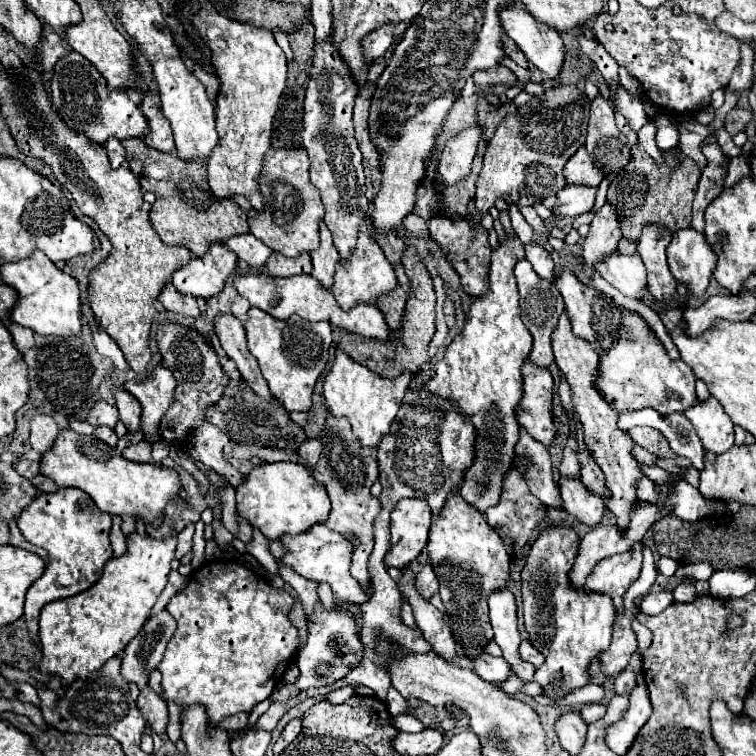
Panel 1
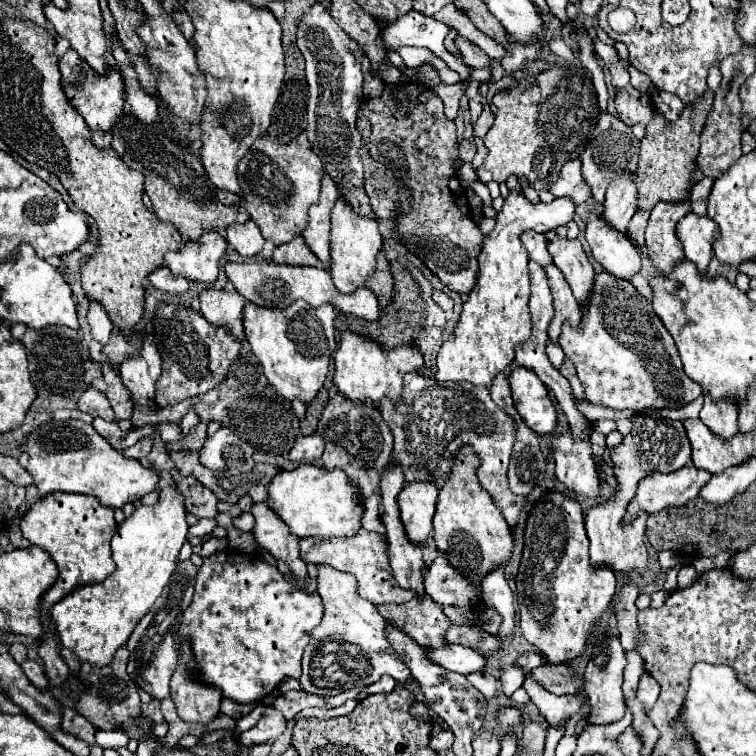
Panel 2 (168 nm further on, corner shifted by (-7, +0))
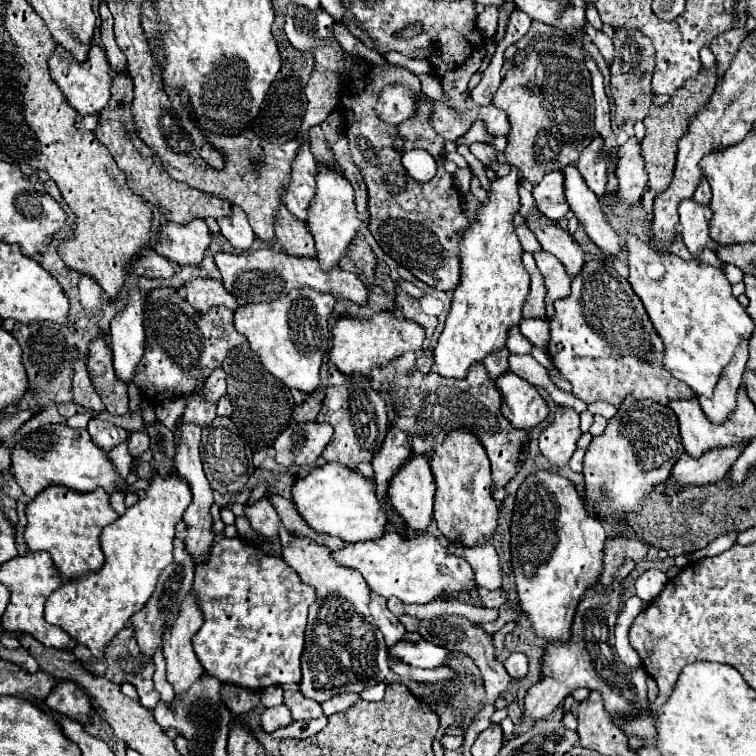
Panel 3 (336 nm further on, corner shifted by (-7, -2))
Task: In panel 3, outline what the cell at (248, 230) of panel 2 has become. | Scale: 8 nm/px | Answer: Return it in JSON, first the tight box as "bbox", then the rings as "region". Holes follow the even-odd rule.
{"bbox":[217,205,255,251],"region":[[[233,205],[233,213],[225,219],[217,221],[221,235],[237,249],[237,251],[247,251],[251,247],[251,243],[255,241],[255,233],[247,221],[247,215]]]}

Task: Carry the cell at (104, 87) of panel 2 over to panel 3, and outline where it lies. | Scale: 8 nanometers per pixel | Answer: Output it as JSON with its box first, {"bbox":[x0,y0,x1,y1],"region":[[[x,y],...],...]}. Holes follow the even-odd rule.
{"bbox":[49,45,111,117],"region":[[[61,45],[55,47],[53,55],[49,57],[49,75],[51,79],[57,83],[57,87],[61,89],[61,93],[65,95],[65,99],[69,101],[69,105],[73,105],[73,109],[85,117],[85,115],[97,115],[109,101],[109,89],[111,89],[111,67],[105,59],[105,51],[99,45],[91,45],[87,61],[85,63],[77,63],[73,59],[73,55],[69,55],[69,51],[65,51]]]}

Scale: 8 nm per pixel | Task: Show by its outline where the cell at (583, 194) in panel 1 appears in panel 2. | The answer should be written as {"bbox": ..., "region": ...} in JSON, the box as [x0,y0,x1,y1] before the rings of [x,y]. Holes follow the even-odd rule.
{"bbox":[437,191,577,387],"region":[[[511,191],[503,209],[497,215],[495,229],[485,237],[479,255],[479,279],[469,299],[463,303],[461,319],[453,335],[437,353],[437,381],[469,381],[479,387],[491,387],[497,373],[507,373],[515,363],[515,349],[531,337],[529,319],[529,275],[527,253],[519,235],[527,229],[551,231],[567,225],[575,215],[577,205],[567,197],[551,203],[529,203],[523,195]]]}

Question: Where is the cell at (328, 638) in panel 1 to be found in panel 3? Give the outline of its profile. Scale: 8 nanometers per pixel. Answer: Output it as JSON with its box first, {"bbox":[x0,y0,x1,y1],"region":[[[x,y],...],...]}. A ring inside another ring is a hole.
{"bbox":[281,535,391,703],"region":[[[291,535],[289,545],[281,549],[281,557],[305,583],[313,585],[317,593],[317,601],[309,611],[307,627],[313,633],[307,635],[309,631],[305,631],[303,679],[299,683],[301,693],[317,703],[323,703],[337,693],[359,693],[365,687],[385,681],[391,671],[387,645],[369,615],[369,585],[361,573],[341,567],[331,557],[329,547],[301,535]]]}

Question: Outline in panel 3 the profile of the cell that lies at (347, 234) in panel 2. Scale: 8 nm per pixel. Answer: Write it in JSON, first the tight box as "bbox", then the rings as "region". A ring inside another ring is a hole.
{"bbox":[307,163,363,271],"region":[[[317,163],[317,193],[313,197],[313,203],[309,205],[307,227],[315,239],[317,261],[321,263],[323,271],[335,267],[337,261],[347,253],[347,247],[351,245],[353,237],[359,233],[361,223],[363,221],[357,217],[353,203],[353,187],[349,185],[349,181],[343,177],[343,173],[337,167]]]}

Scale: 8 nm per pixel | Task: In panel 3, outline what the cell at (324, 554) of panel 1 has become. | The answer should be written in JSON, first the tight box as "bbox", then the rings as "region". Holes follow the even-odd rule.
{"bbox":[333,533,481,607],"region":[[[385,533],[381,539],[377,541],[361,541],[361,543],[353,543],[353,545],[345,545],[343,549],[333,551],[333,559],[337,563],[341,563],[343,567],[355,569],[363,575],[363,579],[367,581],[367,585],[381,593],[383,597],[399,597],[403,603],[431,603],[435,599],[459,599],[459,595],[469,593],[471,595],[471,605],[481,607],[481,599],[475,591],[475,583],[473,583],[473,569],[469,567],[469,563],[465,563],[465,559],[451,555],[445,547],[441,547],[441,543],[431,535],[431,533],[417,533],[413,537],[401,537],[399,533]]]}

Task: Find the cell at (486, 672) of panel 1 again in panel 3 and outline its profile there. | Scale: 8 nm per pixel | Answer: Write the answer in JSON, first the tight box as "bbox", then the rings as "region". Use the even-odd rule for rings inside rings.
{"bbox":[389,641,449,669],"region":[[[401,641],[393,647],[389,647],[389,657],[413,667],[423,667],[423,669],[435,669],[439,665],[447,663],[449,651],[445,647],[427,643],[427,641]]]}

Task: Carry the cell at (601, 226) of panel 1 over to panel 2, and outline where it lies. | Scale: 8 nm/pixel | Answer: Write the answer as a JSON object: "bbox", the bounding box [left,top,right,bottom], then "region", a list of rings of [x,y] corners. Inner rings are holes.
{"bbox":[601,177,637,233],"region":[[[619,177],[619,179],[615,179],[609,185],[609,189],[607,189],[607,199],[603,203],[601,219],[609,227],[617,229],[619,233],[625,233],[631,217],[637,211],[635,197],[637,197],[637,187],[635,187],[635,183],[633,183],[631,177]]]}

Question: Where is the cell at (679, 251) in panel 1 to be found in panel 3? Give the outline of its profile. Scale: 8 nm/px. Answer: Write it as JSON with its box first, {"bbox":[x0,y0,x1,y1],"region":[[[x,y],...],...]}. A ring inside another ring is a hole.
{"bbox":[679,199,711,255],"region":[[[685,199],[679,205],[679,219],[683,227],[681,235],[685,245],[693,255],[699,255],[705,249],[707,241],[711,239],[709,237],[709,221],[711,221],[709,205],[701,205],[693,199]]]}

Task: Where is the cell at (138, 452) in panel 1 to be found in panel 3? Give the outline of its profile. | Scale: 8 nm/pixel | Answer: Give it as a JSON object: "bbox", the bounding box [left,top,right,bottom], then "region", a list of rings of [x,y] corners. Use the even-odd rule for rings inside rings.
{"bbox":[127,431,149,457],"region":[[[135,431],[135,433],[131,433],[127,445],[129,445],[129,453],[133,457],[139,457],[143,451],[149,449],[149,437],[145,431]]]}

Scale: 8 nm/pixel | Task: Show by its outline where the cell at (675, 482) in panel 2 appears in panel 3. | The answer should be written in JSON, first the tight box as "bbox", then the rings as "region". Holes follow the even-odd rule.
{"bbox":[671,443,747,487],"region":[[[741,443],[741,447],[717,447],[713,451],[705,451],[705,455],[701,455],[701,459],[693,459],[691,455],[685,453],[675,463],[675,467],[671,471],[671,479],[675,479],[675,483],[679,487],[695,485],[695,483],[699,483],[699,485],[715,483],[737,461],[737,457],[745,449],[745,445],[747,443]]]}

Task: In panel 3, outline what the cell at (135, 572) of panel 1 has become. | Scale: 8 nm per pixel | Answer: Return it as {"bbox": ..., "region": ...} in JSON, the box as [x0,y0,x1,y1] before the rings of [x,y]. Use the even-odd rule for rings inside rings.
{"bbox":[45,471,191,657],"region":[[[175,471],[171,475],[161,477],[159,473],[155,473],[151,477],[151,483],[145,491],[145,497],[141,497],[133,507],[129,507],[117,521],[113,521],[111,525],[107,525],[101,531],[101,549],[105,555],[105,563],[99,571],[95,573],[87,573],[83,577],[75,577],[65,581],[53,595],[49,595],[47,603],[45,603],[45,619],[51,625],[61,627],[63,631],[67,631],[77,643],[83,643],[89,647],[89,651],[95,657],[101,657],[105,653],[105,645],[123,629],[129,625],[129,619],[135,611],[139,611],[149,595],[155,591],[155,583],[157,577],[161,575],[161,571],[173,561],[173,537],[175,537],[175,525],[181,521],[185,509],[191,503],[191,489],[189,483],[179,477]]]}

